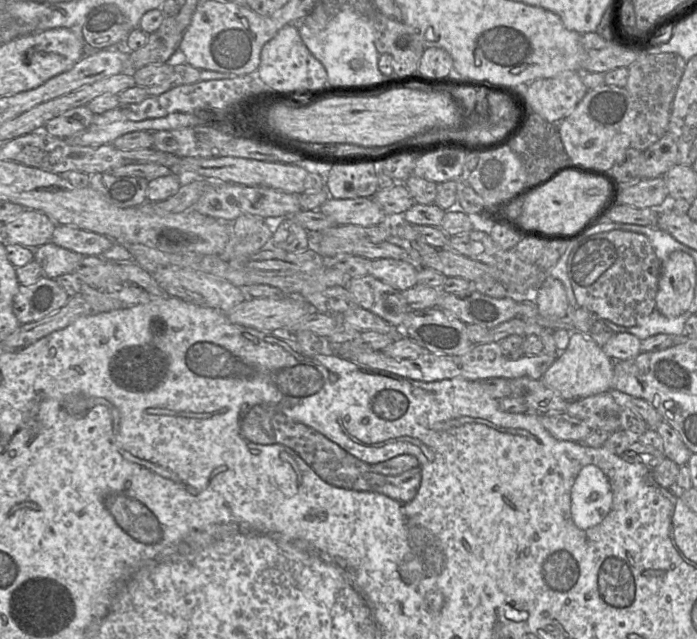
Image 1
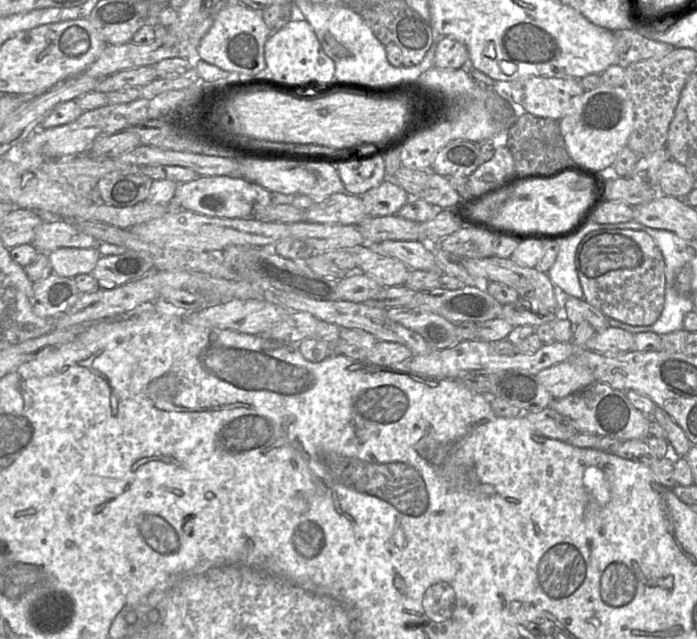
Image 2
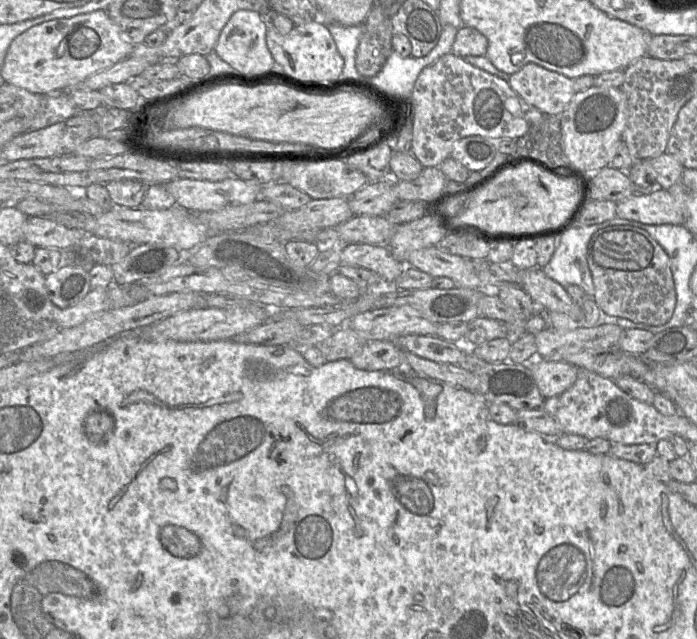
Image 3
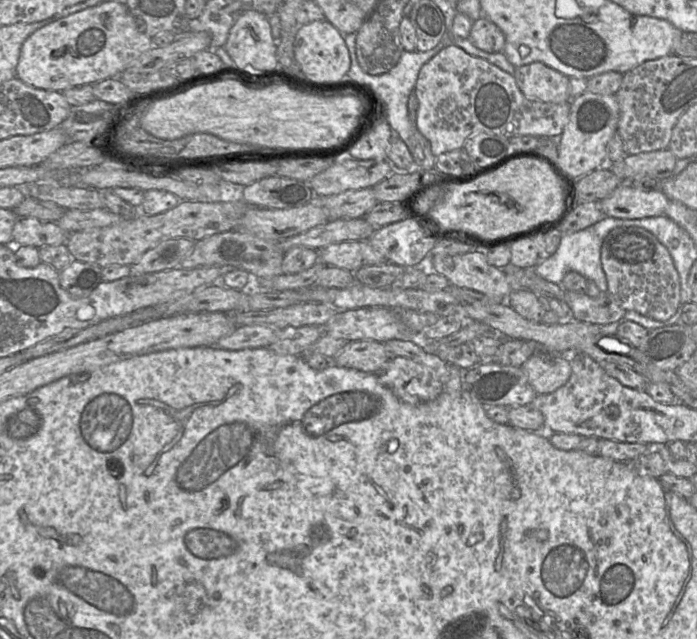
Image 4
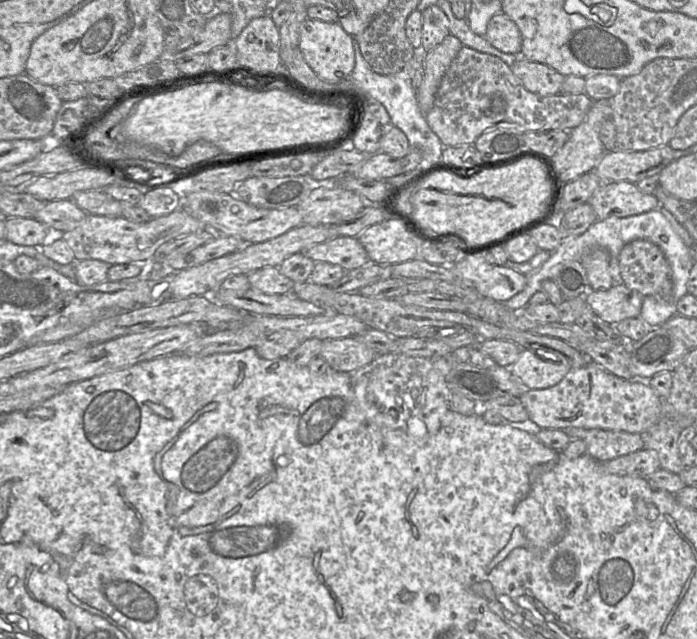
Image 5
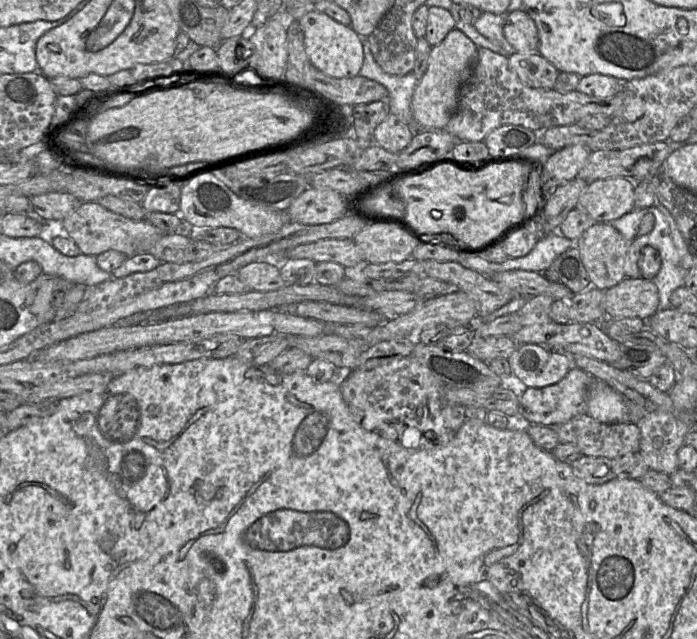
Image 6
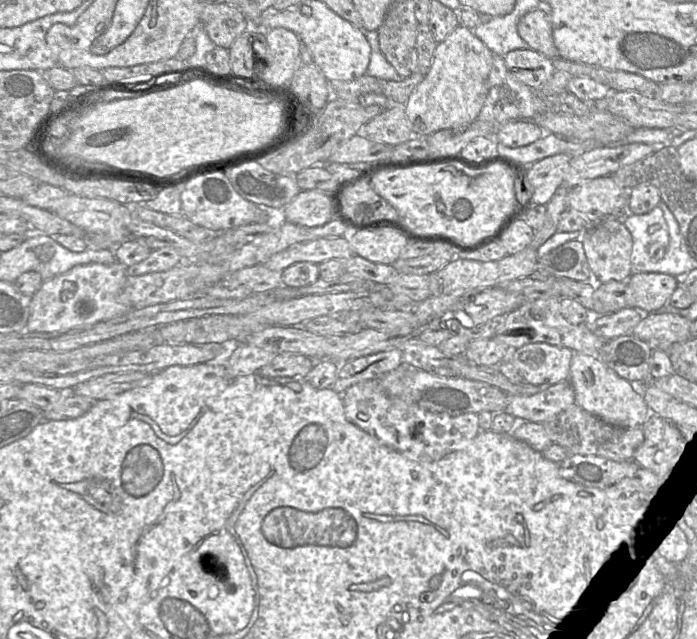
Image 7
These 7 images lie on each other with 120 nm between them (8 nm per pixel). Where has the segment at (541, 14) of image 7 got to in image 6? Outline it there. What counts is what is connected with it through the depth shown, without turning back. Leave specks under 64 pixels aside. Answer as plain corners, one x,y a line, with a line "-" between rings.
514,10
508,14
504,22
503,34
516,52
535,53
538,50
537,26
524,10

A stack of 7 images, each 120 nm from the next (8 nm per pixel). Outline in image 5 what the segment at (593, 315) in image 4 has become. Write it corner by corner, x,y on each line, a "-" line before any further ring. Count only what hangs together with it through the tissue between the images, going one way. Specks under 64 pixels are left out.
616,284
605,291
588,291
585,300
602,320
618,324
639,317
644,296
624,284

